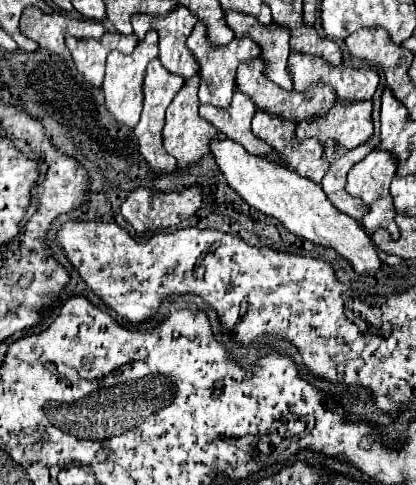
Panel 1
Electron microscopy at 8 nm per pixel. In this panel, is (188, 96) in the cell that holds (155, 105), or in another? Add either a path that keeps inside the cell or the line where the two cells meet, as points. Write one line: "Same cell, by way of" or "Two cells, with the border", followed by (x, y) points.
Two cells, with the border (177, 167), (177, 160), (170, 156), (164, 148), (163, 125), (165, 125), (166, 110), (174, 101), (176, 94), (182, 89), (185, 81)

